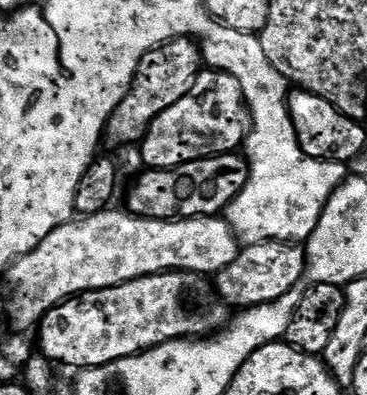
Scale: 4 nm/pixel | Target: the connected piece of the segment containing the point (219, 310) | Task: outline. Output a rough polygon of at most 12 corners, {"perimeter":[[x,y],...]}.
{"perimeter":[[170,270],[52,306],[39,350],[106,366],[224,330],[208,277]]}

